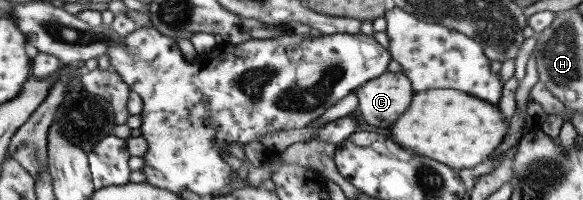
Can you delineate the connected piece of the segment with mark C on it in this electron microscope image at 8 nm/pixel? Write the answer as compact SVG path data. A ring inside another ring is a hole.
M383 72L352 91L358 99L357 111L366 124L390 128L409 106L414 94L411 81L399 72Z

